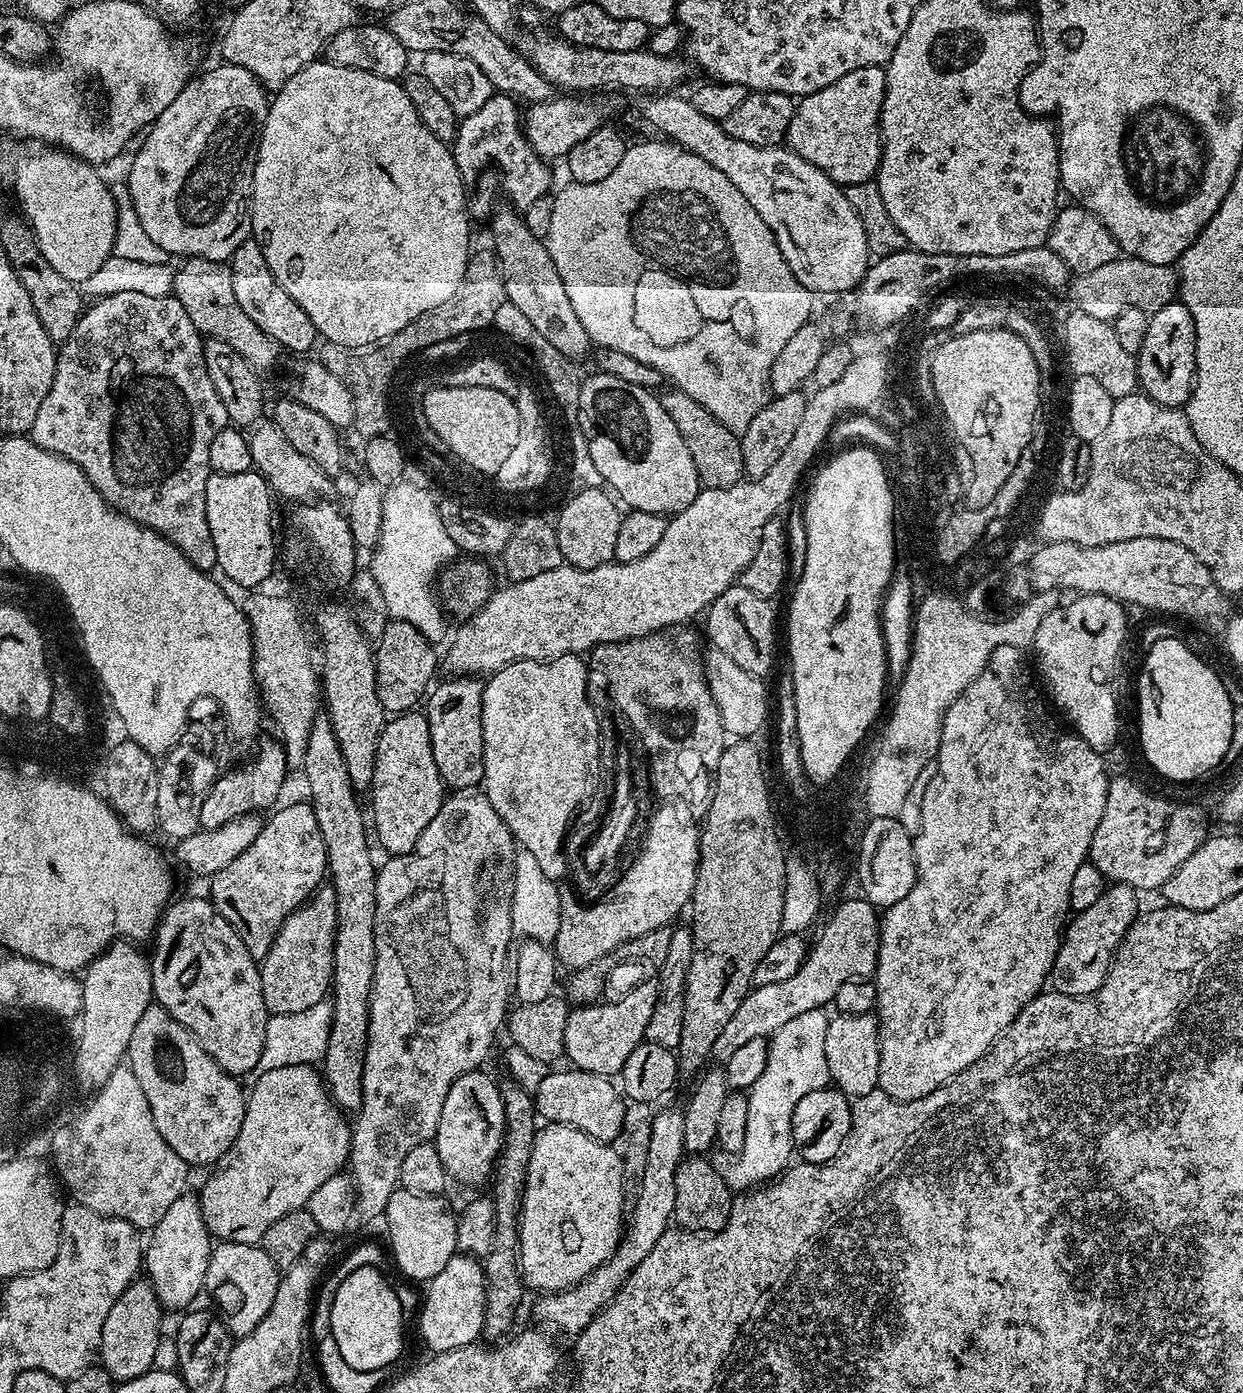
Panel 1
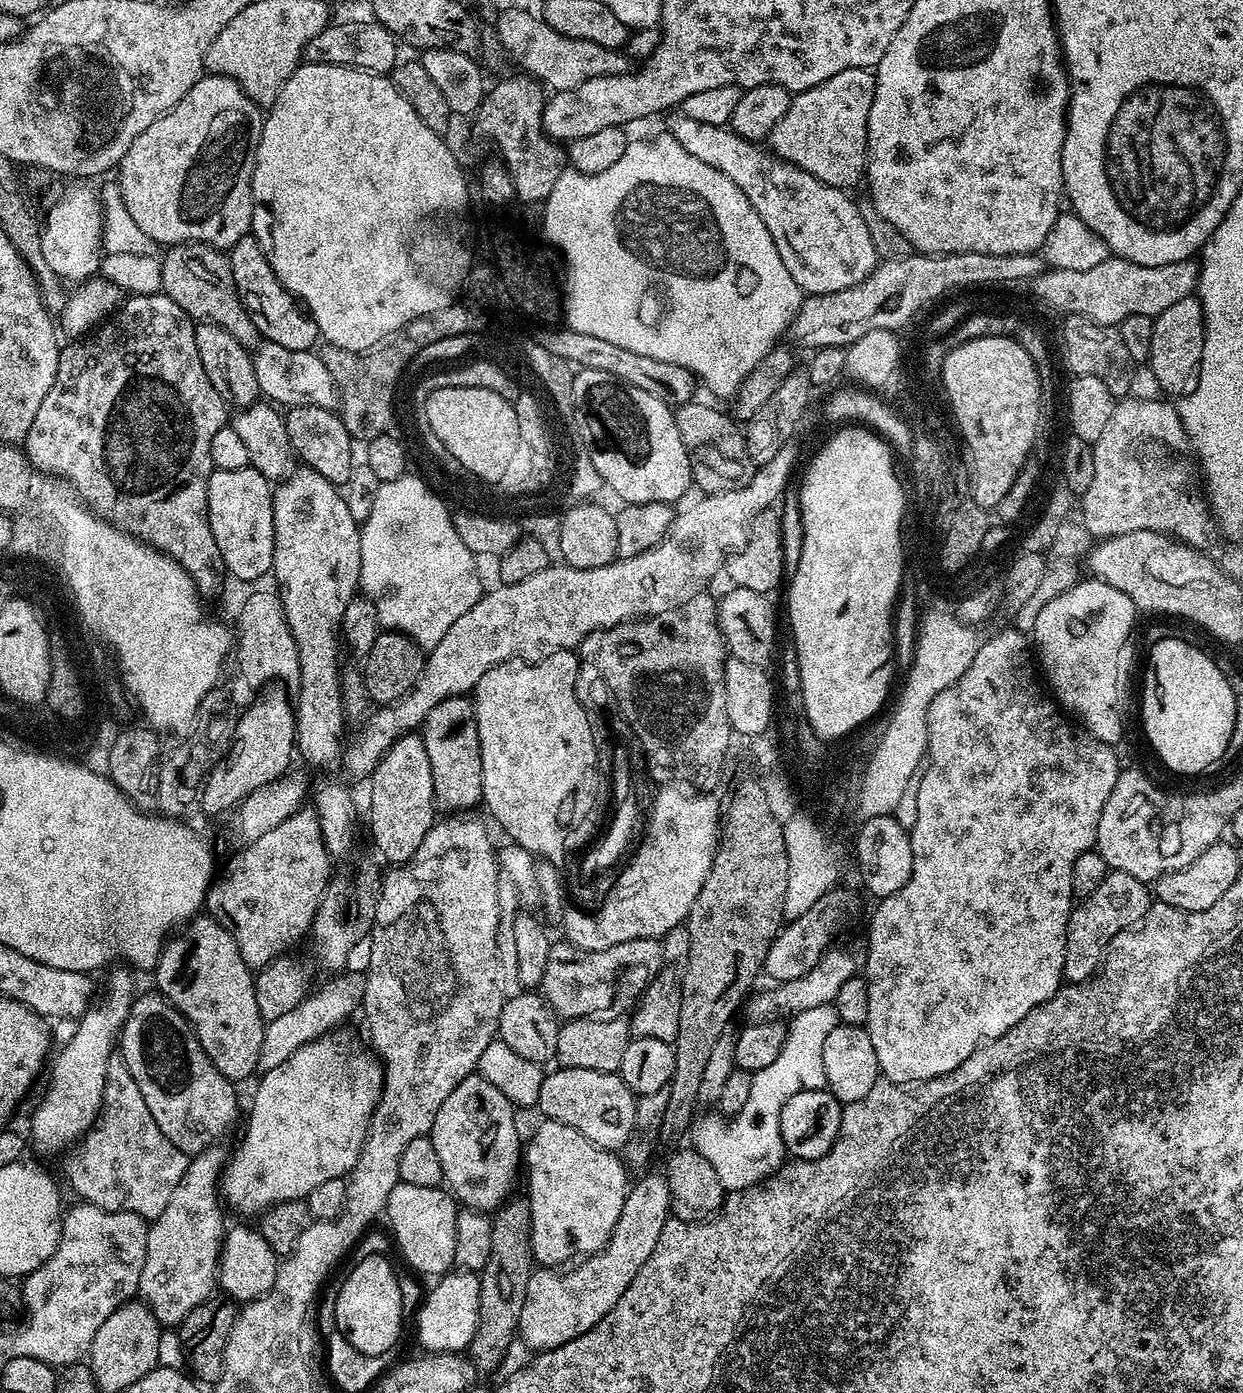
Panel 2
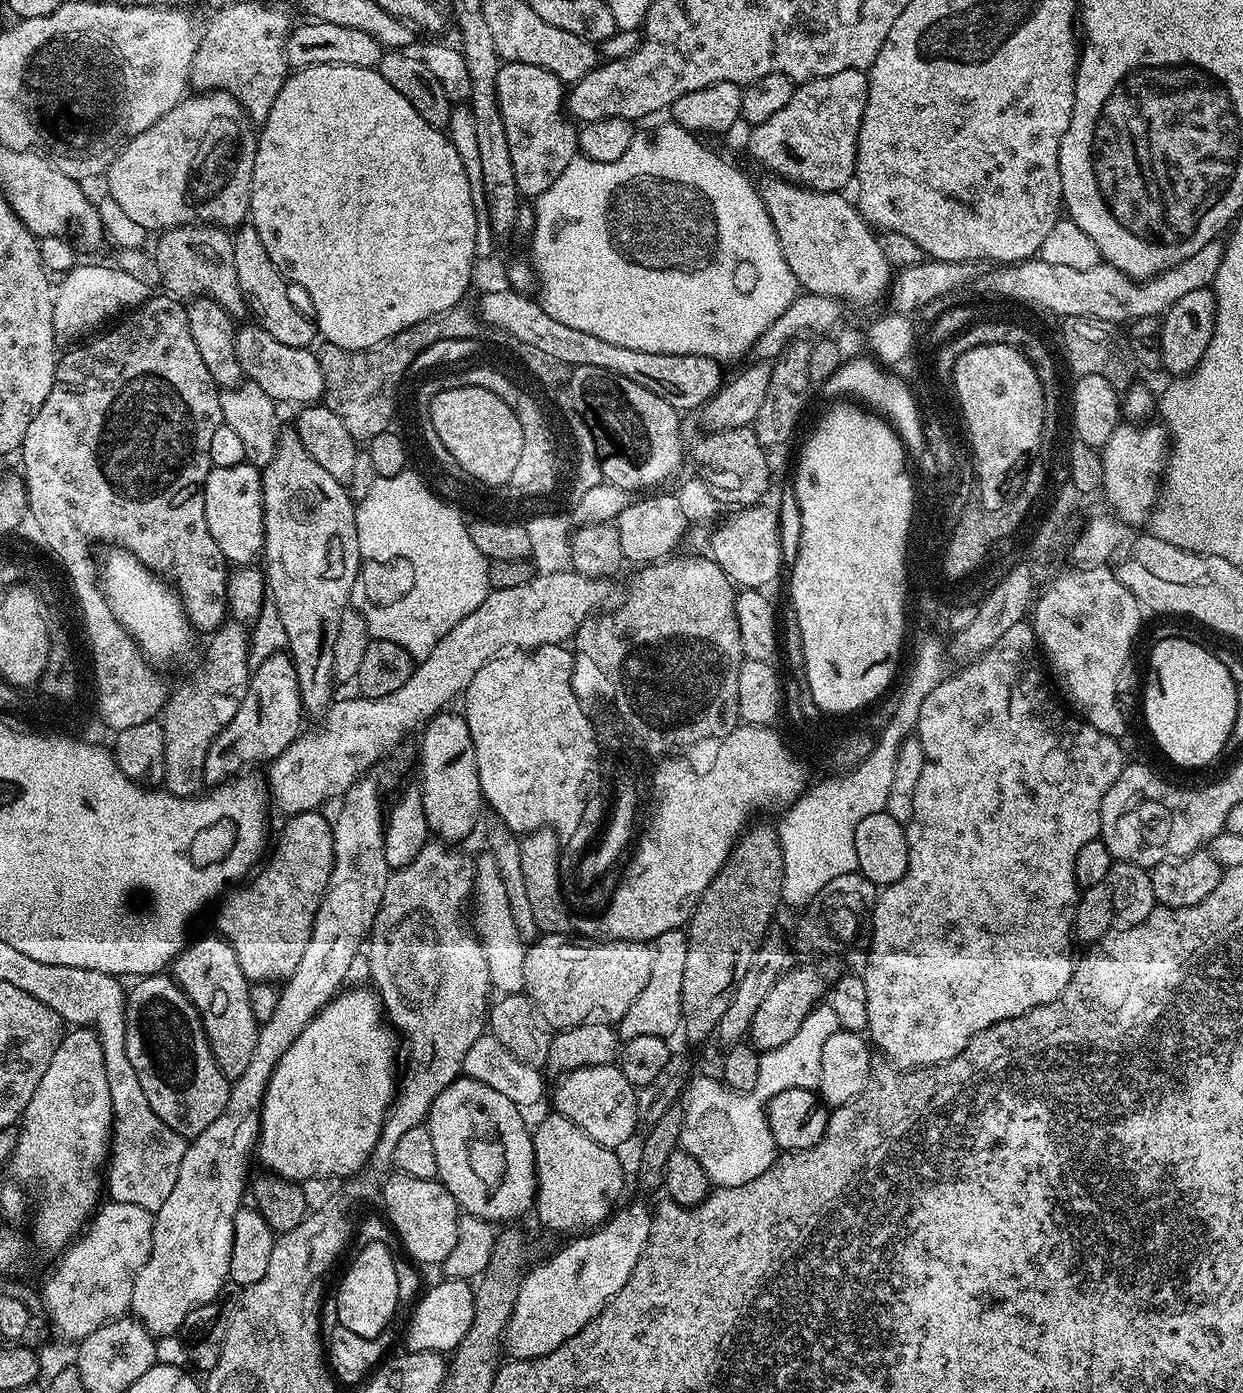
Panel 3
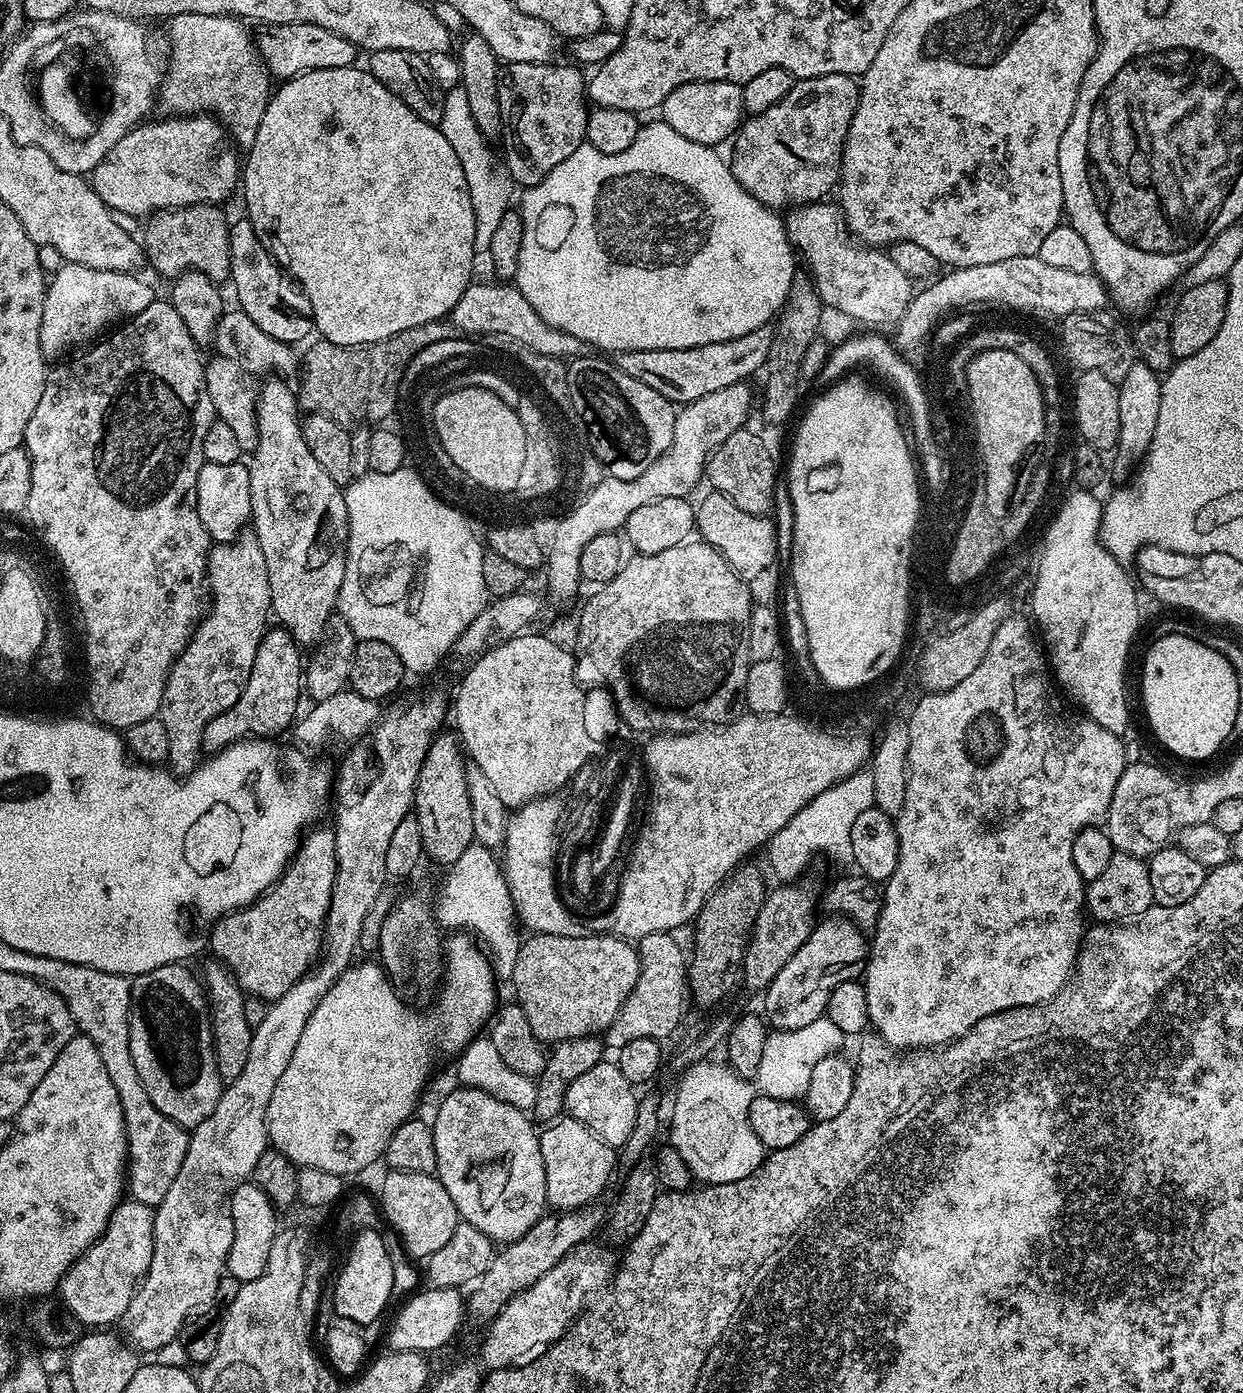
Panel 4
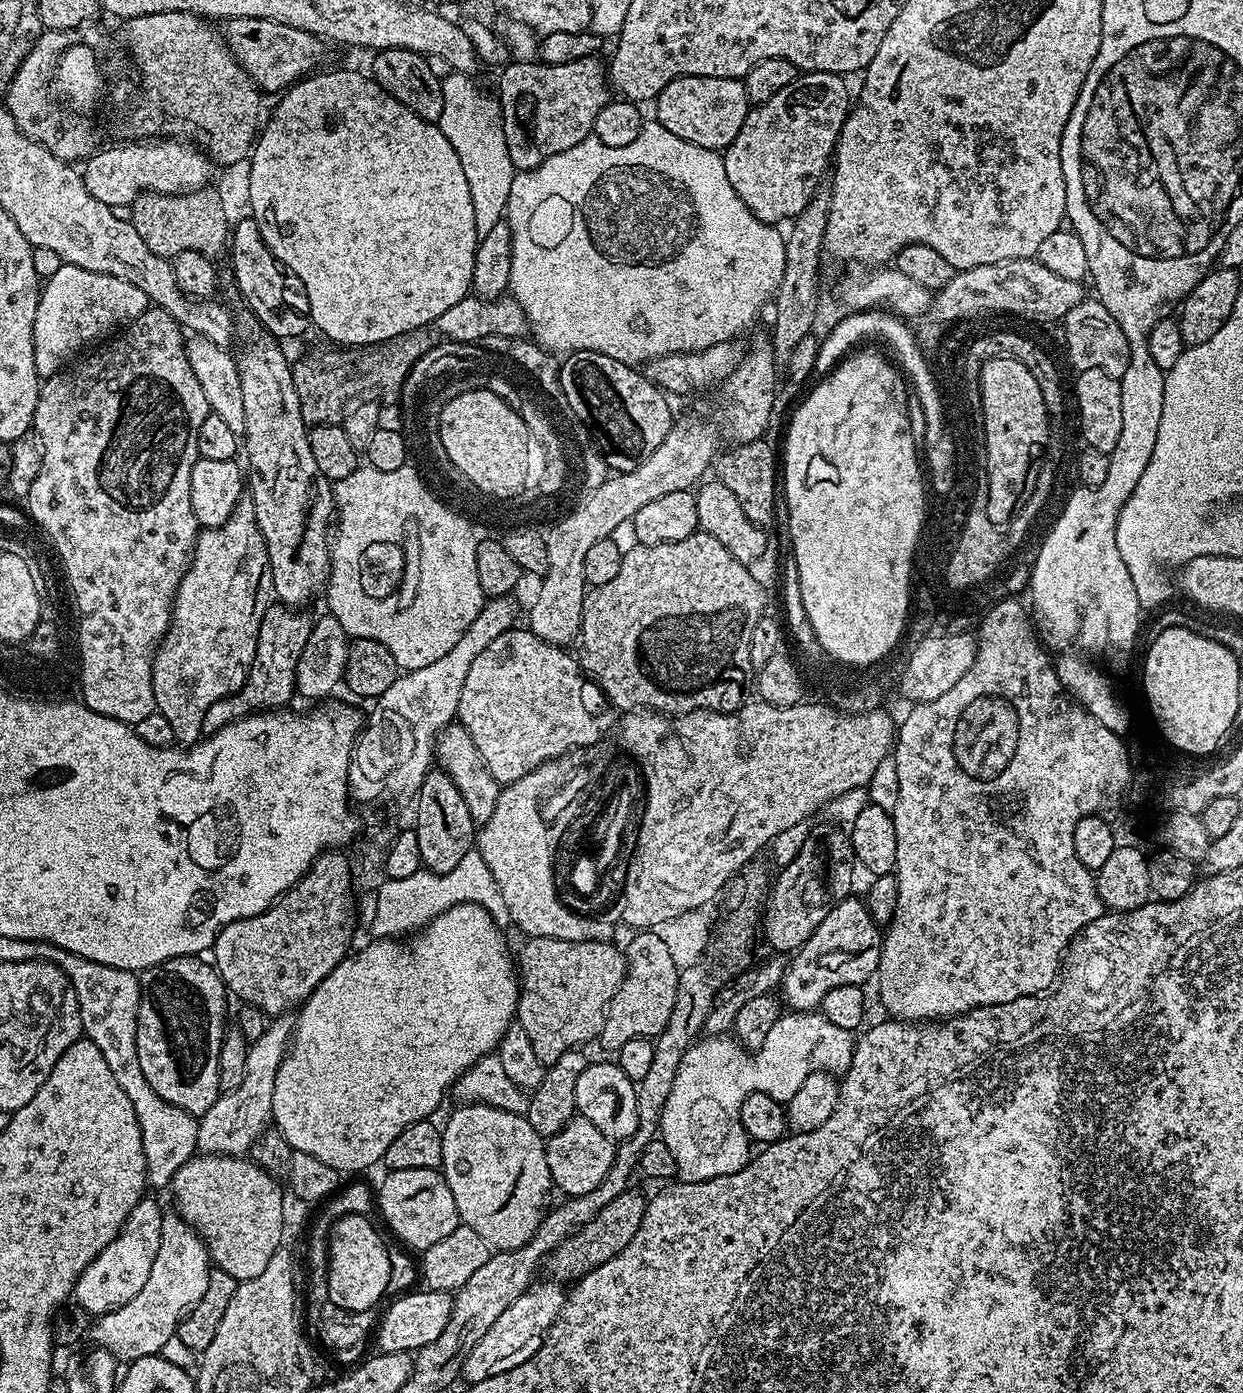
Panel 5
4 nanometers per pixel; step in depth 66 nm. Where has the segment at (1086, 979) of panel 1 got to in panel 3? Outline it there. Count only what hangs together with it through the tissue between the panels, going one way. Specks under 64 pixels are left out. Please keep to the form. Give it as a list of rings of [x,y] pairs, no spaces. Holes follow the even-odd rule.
[[[1113,862],[1110,871],[1102,877],[1102,882],[1083,889],[1076,902],[1076,923],[1074,936],[1084,946],[1091,946],[1106,933],[1117,928],[1128,928],[1145,920],[1157,907],[1154,886],[1149,869],[1139,868],[1137,864]]]

